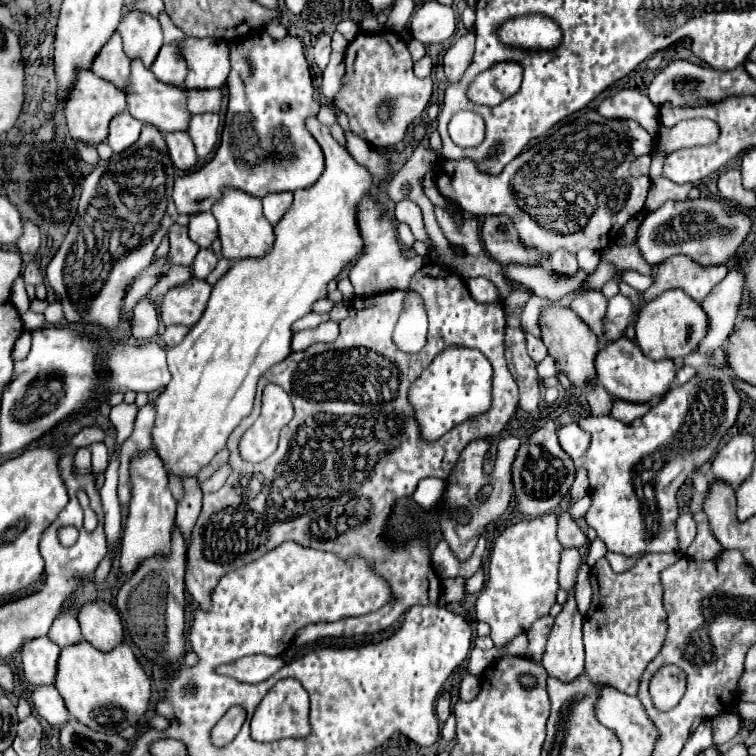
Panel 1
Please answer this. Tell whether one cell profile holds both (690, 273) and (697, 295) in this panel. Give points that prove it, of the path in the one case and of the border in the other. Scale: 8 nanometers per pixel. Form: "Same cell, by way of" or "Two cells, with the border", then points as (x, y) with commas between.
Same cell, by way of (693, 290)

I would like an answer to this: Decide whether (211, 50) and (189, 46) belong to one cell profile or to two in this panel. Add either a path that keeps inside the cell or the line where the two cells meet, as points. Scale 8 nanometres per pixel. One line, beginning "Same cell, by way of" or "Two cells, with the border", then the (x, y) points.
Same cell, by way of (200, 52)

